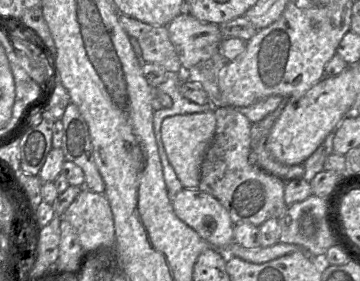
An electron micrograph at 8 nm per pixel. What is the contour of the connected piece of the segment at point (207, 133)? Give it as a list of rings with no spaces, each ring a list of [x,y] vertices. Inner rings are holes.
[[[214,110],[202,113],[181,114],[167,117],[161,125],[161,137],[168,160],[183,188],[199,188],[201,165],[216,129]]]

